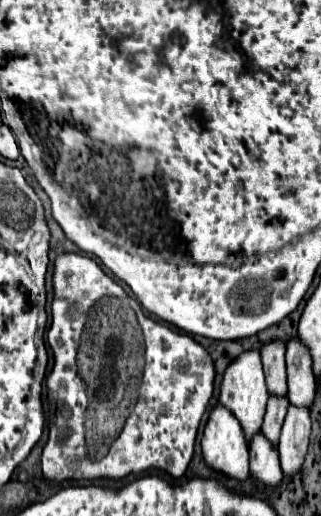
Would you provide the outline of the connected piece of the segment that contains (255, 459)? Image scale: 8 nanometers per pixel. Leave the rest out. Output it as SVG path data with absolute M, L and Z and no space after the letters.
M256 432L250 440L250 472L268 486L278 486L284 476L280 468L280 456L274 444L270 444L262 432Z

